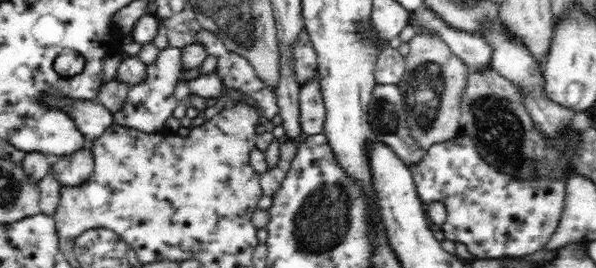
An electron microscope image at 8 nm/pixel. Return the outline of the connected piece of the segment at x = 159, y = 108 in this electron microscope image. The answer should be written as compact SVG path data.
M168 43L168 46L158 51L156 61L148 65L146 70L145 79L129 88L122 110L113 113L114 122L112 124L134 127L134 129L146 131L146 133L165 131L164 124L172 116L178 103L174 97L174 87L182 72L181 48Z

